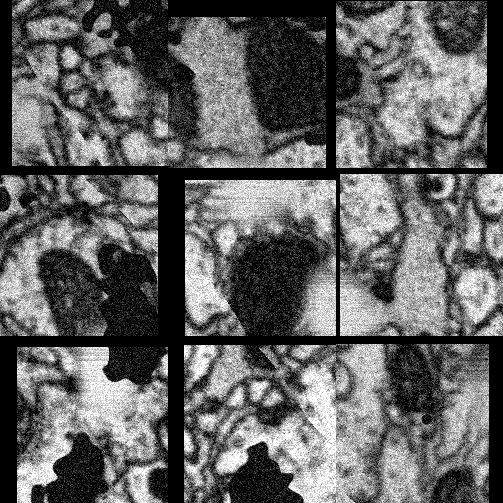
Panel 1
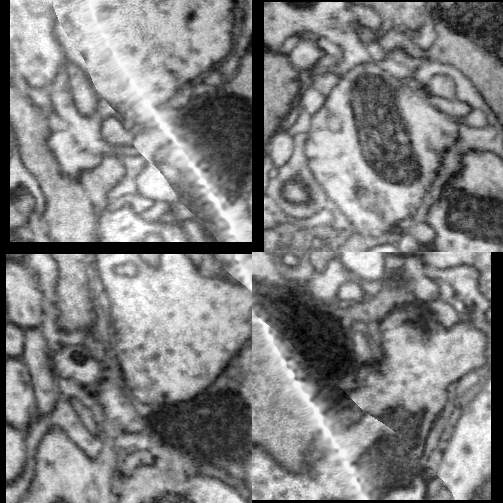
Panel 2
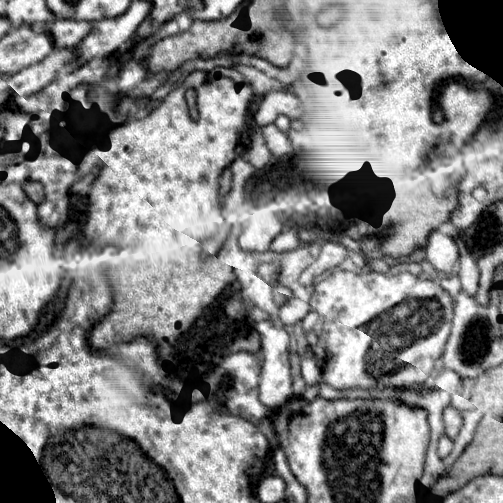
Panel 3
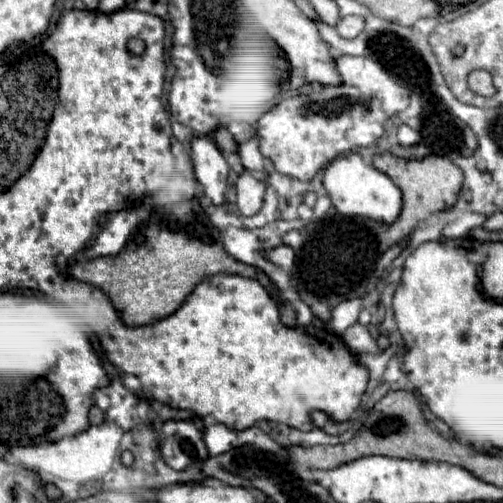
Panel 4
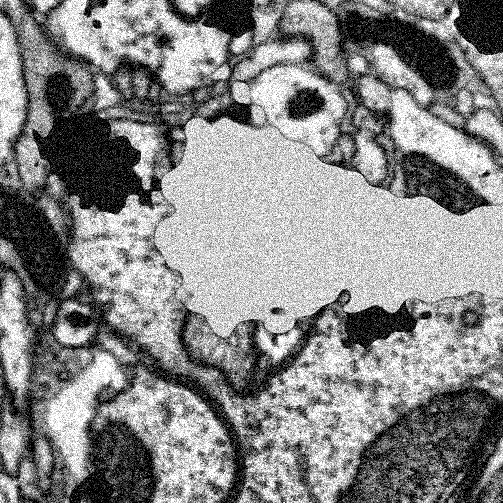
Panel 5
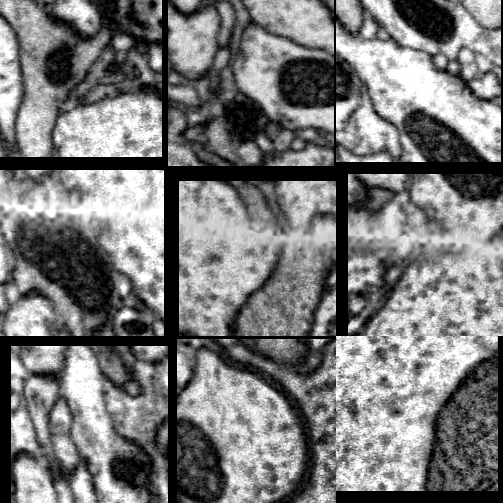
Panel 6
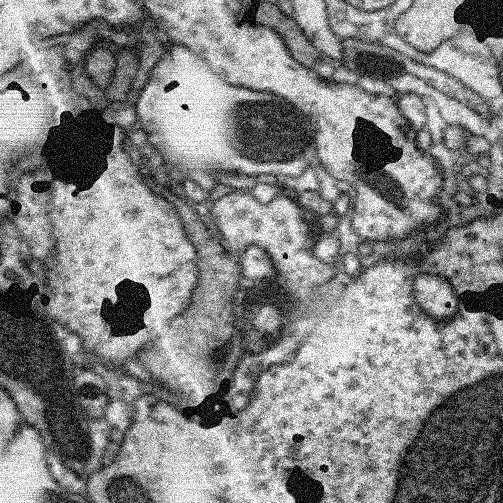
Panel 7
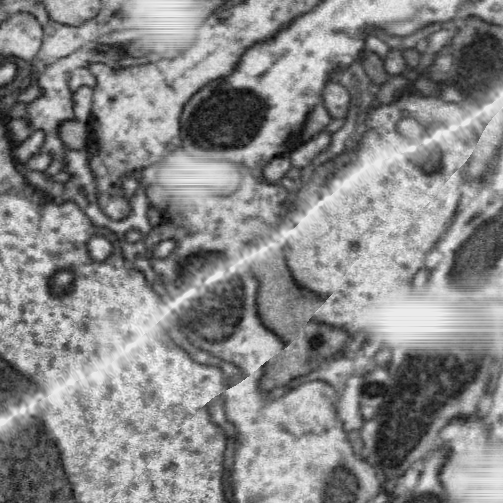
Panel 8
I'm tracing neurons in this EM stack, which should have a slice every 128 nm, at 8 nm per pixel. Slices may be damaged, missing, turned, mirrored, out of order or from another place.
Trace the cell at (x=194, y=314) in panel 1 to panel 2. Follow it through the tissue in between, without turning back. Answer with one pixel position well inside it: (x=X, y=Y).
(x=295, y=191)

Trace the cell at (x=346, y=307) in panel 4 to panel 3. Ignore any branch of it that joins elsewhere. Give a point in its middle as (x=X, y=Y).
(x=277, y=143)

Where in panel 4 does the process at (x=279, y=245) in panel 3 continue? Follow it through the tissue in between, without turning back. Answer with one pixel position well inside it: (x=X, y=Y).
(x=292, y=238)

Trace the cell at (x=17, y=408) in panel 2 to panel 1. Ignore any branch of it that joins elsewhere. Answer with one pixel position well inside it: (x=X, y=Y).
(x=490, y=185)

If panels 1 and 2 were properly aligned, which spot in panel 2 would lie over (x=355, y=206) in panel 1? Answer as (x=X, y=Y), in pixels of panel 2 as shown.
(x=147, y=312)

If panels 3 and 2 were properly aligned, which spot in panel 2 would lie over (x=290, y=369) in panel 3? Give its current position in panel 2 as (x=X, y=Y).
(x=367, y=246)

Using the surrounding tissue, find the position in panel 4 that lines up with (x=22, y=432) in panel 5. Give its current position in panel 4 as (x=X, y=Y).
(x=71, y=502)

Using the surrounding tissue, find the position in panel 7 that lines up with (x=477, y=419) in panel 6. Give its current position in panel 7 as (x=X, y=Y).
(x=422, y=467)

